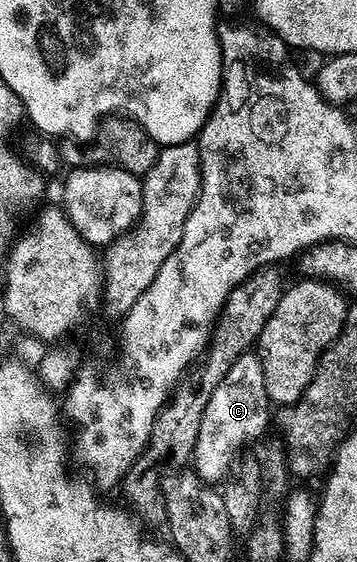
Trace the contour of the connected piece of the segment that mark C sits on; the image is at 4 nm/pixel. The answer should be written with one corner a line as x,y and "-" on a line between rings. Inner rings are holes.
254,351
246,352
229,366
229,374
221,378
217,390
213,390
209,398
209,406
205,406
193,457
193,470
199,479
204,482
226,481
233,465
240,459
239,451
246,444
262,438
267,428
267,419
271,416
270,410
265,374
261,370
259,357

